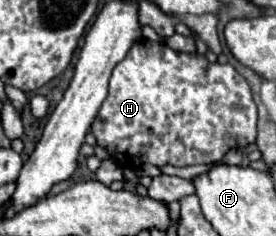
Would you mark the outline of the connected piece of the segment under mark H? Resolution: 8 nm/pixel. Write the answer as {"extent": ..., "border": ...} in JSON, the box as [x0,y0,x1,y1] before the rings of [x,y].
{"extent":[91,40,257,168],"border":[[[139,40],[113,68],[109,96],[99,110],[91,132],[95,134],[97,144],[125,168],[137,168],[141,164],[215,164],[227,150],[245,148],[255,142],[257,106],[249,84],[231,64],[211,64],[201,54],[183,54],[171,50],[165,42]]]}

